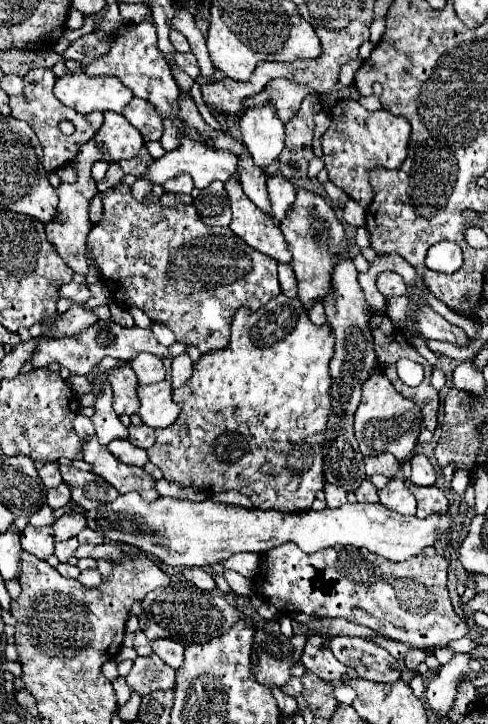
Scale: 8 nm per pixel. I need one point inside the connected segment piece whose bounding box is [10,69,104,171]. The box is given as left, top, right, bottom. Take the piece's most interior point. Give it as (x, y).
(38, 106)

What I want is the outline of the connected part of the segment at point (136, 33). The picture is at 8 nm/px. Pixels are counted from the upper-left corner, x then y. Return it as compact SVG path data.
M142 21L142 23L124 23L112 37L110 51L96 61L88 63L84 67L84 73L88 77L98 77L98 75L112 75L122 79L134 93L134 97L150 101L160 117L170 117L172 121L178 119L176 113L176 99L178 99L178 85L170 73L170 65L164 59L164 55L158 51L156 45L156 27L152 21Z

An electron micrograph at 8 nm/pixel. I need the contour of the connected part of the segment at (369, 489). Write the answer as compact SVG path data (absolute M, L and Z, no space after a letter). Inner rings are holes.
M364 479L364 481L360 483L360 487L356 489L356 497L358 497L360 503L376 503L376 501L378 501L378 491L376 491L376 487L372 485L370 479Z

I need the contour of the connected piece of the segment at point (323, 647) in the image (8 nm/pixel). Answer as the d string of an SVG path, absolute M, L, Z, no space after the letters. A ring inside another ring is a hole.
M320 635L308 637L300 661L304 663L304 667L306 667L308 671L312 671L314 675L318 675L320 679L324 679L324 681L328 681L328 683L340 679L340 677L346 675L346 673L352 673L350 667L346 667L344 663L340 663L340 661L332 655L328 639L324 639L324 637L320 637Z

